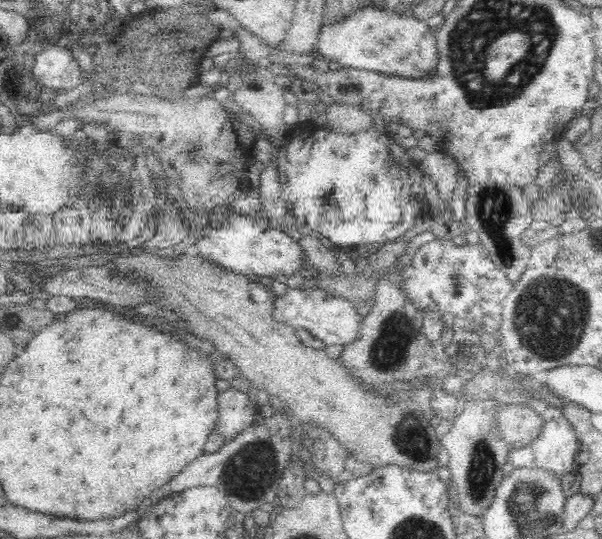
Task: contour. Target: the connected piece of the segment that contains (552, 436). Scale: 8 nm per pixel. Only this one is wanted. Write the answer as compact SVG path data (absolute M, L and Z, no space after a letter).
M532 400L532 402L528 402L528 406L542 415L541 417L545 420L545 425L536 440L533 440L524 448L511 449L509 451L509 467L528 468L528 466L535 466L544 470L551 470L560 479L568 479L572 488L579 474L578 470L574 468L574 460L581 446L577 433L574 432L572 424L563 416L561 410L549 400Z

